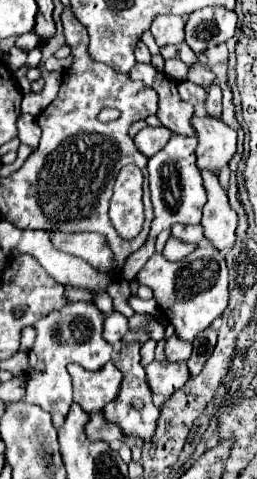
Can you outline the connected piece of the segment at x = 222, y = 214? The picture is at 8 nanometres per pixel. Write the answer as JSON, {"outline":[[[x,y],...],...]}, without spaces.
{"outline":[[[202,172],[202,178],[204,178],[204,188],[208,192],[208,202],[204,206],[204,216],[202,216],[204,236],[220,252],[226,252],[234,246],[234,240],[236,240],[234,230],[238,226],[238,216],[228,204],[226,192],[218,182],[218,174]]]}

